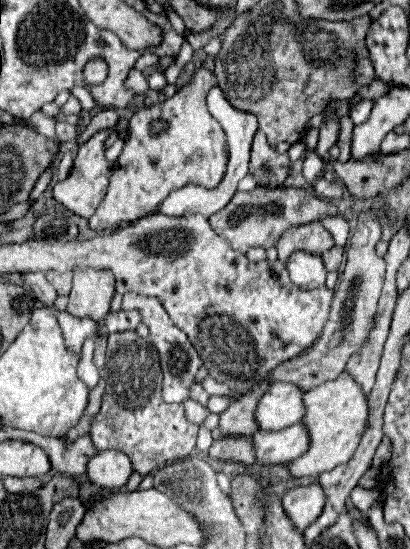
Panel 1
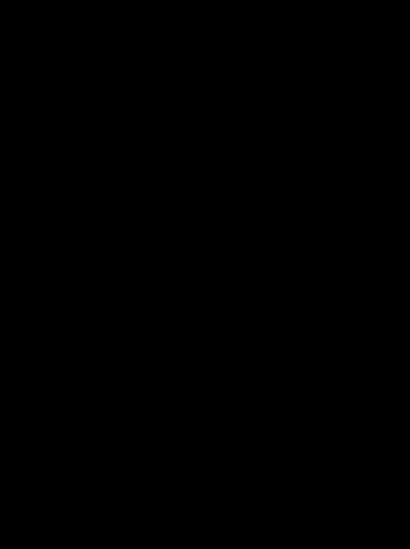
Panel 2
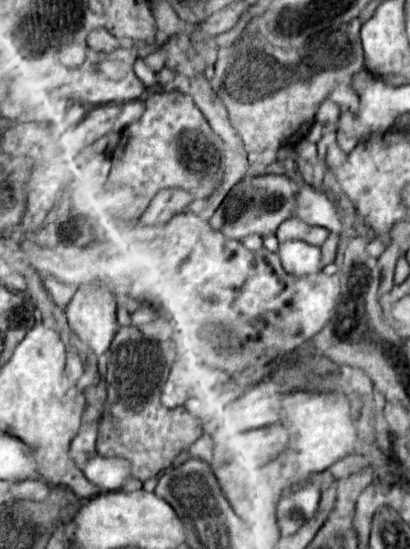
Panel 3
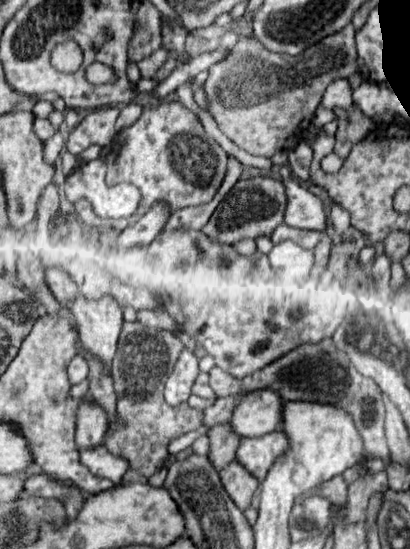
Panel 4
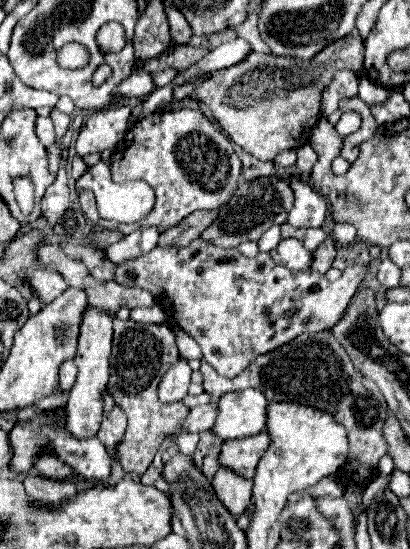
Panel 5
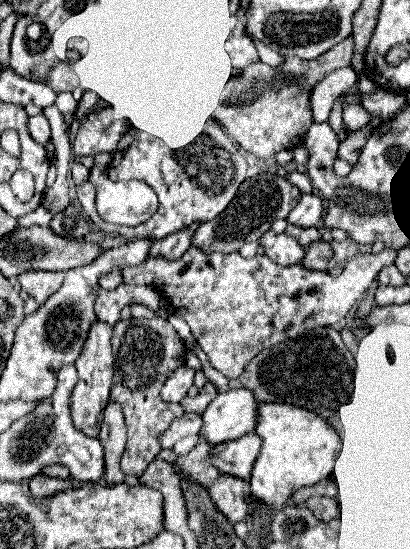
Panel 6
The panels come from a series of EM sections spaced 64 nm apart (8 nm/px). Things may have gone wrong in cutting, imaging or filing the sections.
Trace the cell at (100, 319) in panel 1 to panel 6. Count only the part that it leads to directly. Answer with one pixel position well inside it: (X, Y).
(91, 396)

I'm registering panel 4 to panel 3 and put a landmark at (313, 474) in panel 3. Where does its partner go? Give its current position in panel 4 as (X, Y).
(322, 480)

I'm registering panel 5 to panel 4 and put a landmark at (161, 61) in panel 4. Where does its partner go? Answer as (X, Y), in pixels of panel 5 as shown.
(168, 62)

